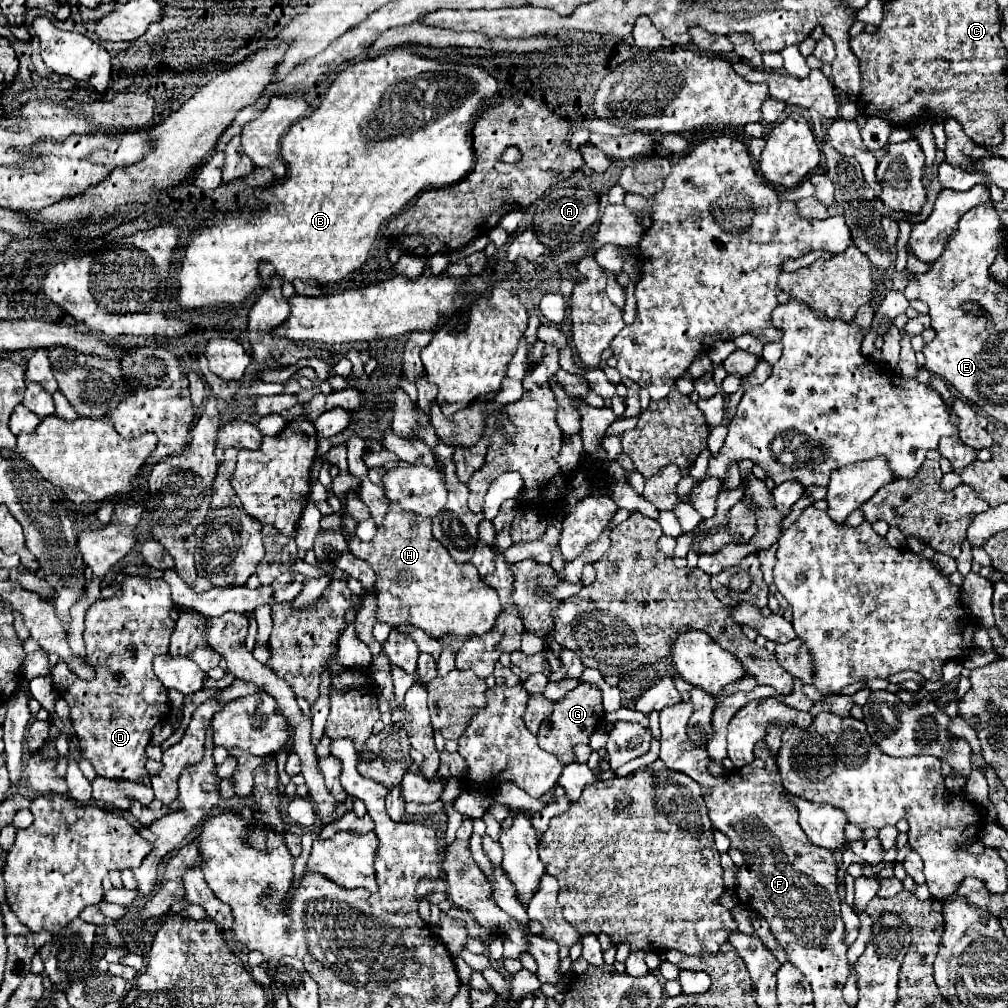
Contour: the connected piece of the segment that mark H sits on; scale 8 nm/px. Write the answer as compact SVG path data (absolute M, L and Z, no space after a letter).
M394 502L394 510L388 512L388 516L382 522L382 528L370 542L360 542L356 536L352 536L348 540L348 548L354 556L366 560L376 570L376 576L378 576L376 618L380 622L394 624L394 626L410 622L412 626L424 630L432 638L440 638L442 634L472 636L472 634L486 634L494 626L498 614L502 612L502 604L496 590L484 584L474 564L454 562L448 550L432 536L430 518L422 518L420 514L402 514L402 510L398 508L398 502Z

